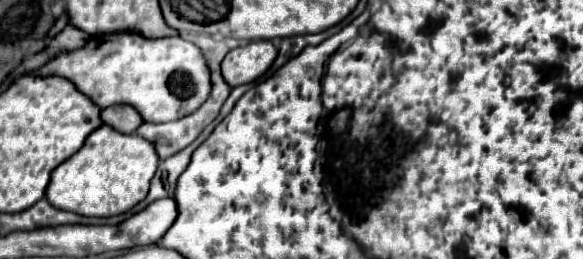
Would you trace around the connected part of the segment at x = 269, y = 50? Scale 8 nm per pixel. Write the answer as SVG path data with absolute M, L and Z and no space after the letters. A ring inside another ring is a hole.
M256 40L230 50L222 62L222 76L234 88L254 82L272 66L276 48L270 40Z

